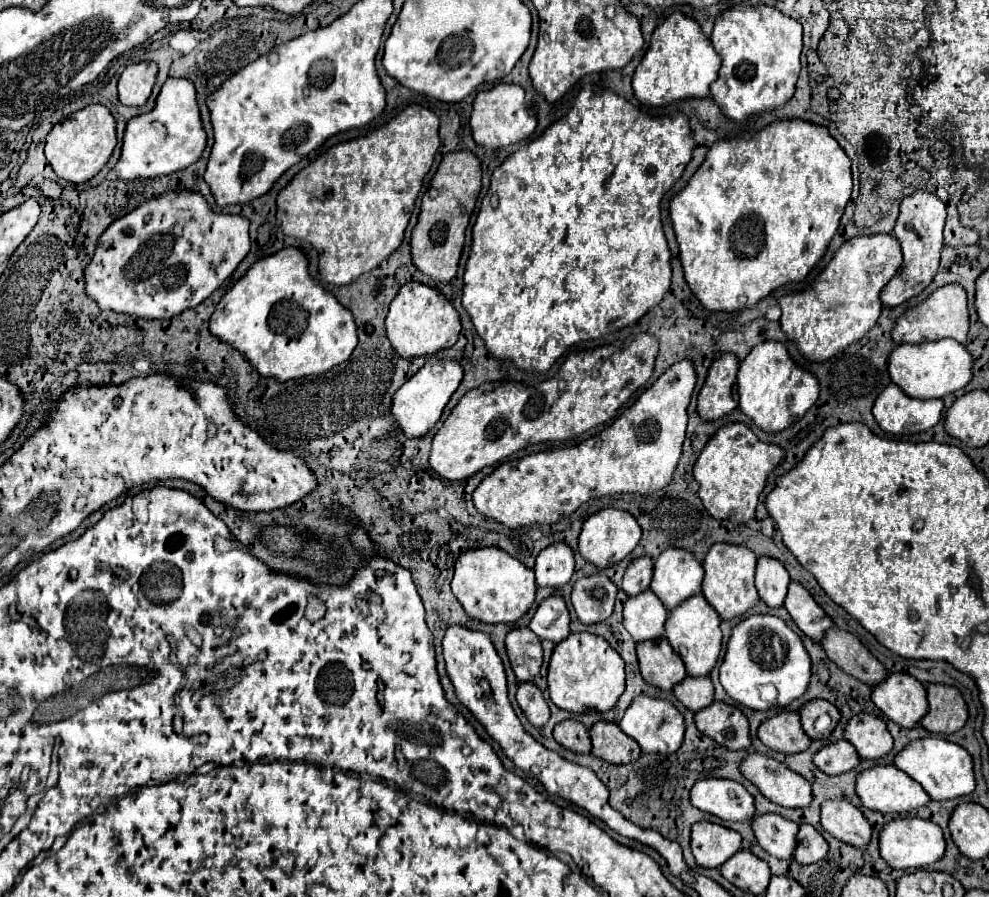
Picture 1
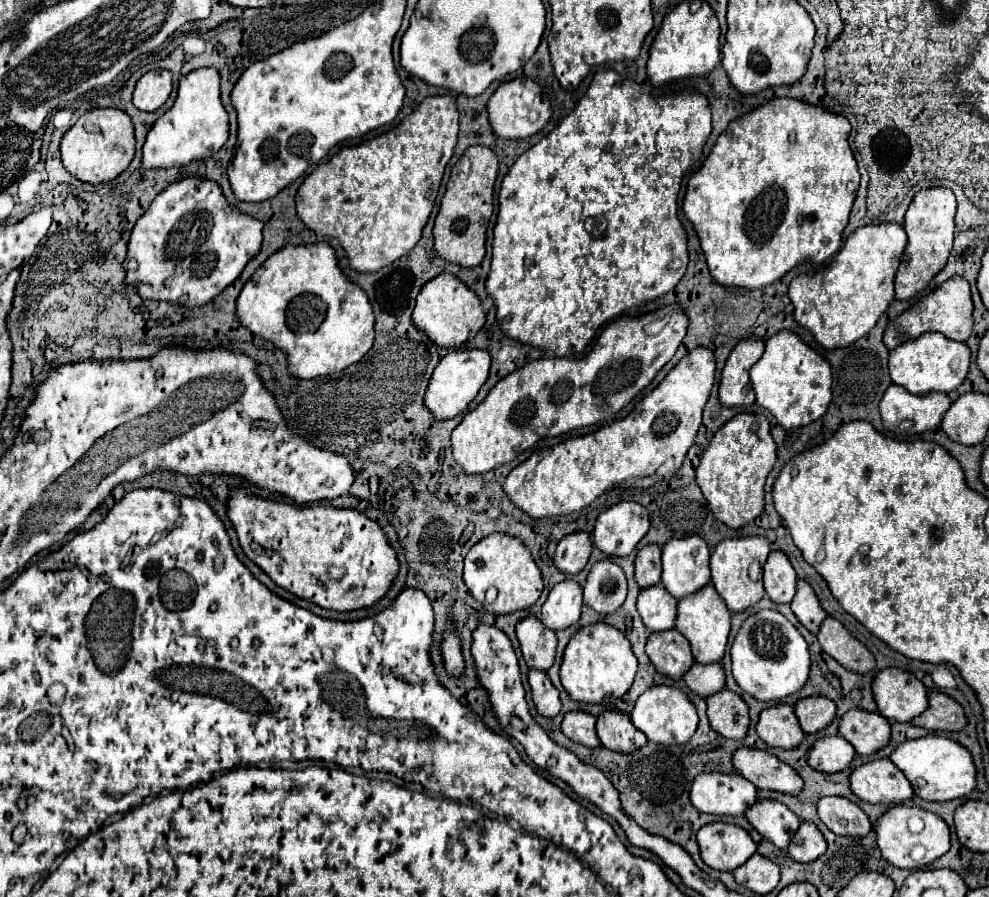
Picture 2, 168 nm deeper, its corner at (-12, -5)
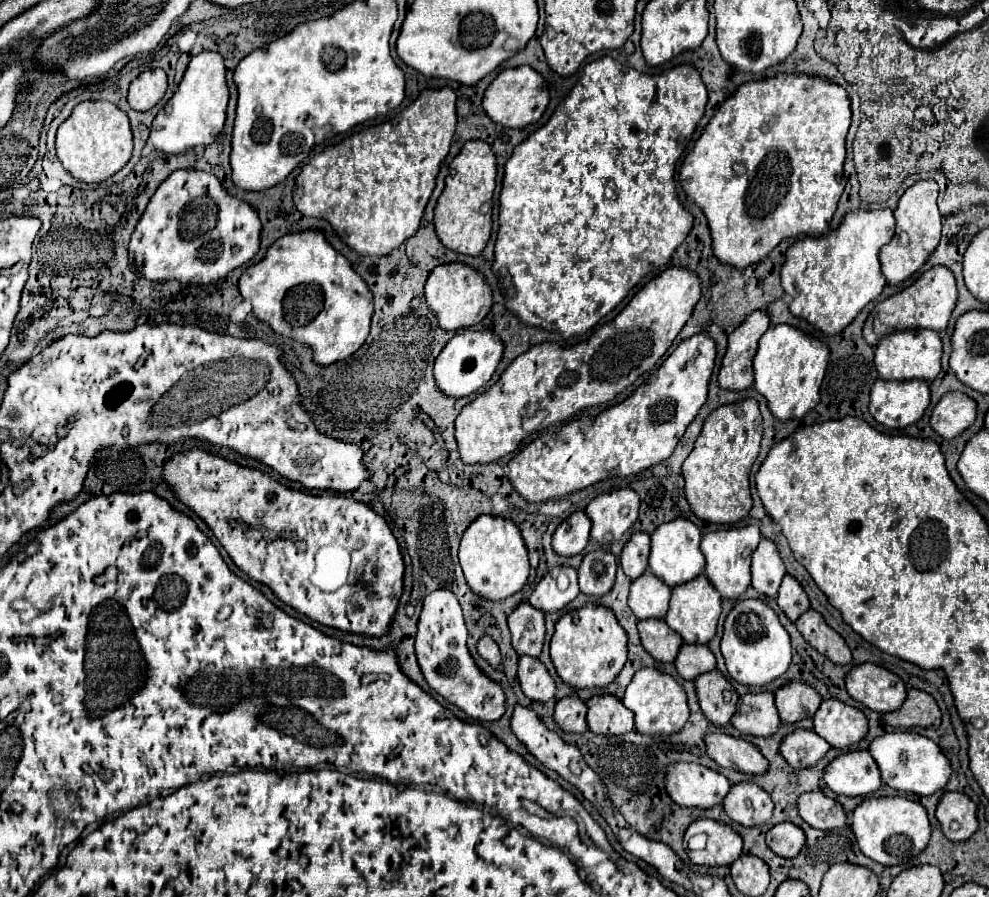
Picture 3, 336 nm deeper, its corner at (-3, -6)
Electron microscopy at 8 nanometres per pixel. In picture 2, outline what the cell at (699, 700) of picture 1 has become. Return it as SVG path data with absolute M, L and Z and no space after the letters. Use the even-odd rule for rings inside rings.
M693 663L693 667L683 675L683 679L689 685L689 689L701 697L725 689L725 673L721 663L711 663L711 665Z

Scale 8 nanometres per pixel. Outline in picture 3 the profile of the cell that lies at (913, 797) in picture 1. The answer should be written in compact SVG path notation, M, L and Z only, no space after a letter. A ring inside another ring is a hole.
M868 750L846 752L832 760L826 766L824 782L840 796L868 796L884 788L878 764Z

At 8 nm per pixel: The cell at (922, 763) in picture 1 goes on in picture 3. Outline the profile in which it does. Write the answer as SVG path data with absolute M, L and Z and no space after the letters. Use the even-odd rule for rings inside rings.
M892 732L892 734L878 736L870 744L870 754L878 762L884 784L900 792L910 792L918 796L944 792L952 776L950 760L942 752L942 748L930 738L914 732Z

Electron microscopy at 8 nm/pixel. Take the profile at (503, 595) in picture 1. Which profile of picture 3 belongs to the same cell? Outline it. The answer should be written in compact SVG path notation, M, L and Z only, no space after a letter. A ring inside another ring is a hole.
M480 516L470 524L460 542L460 566L470 590L486 600L504 600L520 592L528 582L528 552L518 528L508 518Z

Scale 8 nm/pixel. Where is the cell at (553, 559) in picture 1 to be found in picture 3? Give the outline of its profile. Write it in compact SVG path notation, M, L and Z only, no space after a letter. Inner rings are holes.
M574 512L566 518L552 536L552 548L558 556L576 556L580 554L590 538L590 520L584 512Z

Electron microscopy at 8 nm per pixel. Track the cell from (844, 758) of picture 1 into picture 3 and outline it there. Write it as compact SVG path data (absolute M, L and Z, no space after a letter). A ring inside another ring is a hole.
M800 728L786 736L780 752L792 768L812 768L830 752L830 748L832 746L814 730Z

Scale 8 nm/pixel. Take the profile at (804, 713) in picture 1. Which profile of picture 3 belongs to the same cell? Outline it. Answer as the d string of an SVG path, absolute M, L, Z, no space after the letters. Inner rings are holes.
M786 684L776 690L776 708L784 724L812 718L820 704L822 698L808 684Z

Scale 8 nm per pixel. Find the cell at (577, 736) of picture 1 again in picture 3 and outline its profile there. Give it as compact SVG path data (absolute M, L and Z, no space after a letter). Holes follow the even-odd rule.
M566 696L556 702L554 712L556 724L570 734L584 734L588 730L586 724L586 704L576 696Z

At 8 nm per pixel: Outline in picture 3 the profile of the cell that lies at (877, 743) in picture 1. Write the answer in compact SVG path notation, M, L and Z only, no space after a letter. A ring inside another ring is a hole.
M824 700L812 718L814 732L834 748L852 748L868 734L868 718L862 710L840 700Z

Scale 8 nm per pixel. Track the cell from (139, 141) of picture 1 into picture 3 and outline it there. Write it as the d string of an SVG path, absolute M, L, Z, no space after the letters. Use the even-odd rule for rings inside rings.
M202 52L194 56L180 80L170 102L156 114L152 130L148 136L148 146L162 154L182 154L190 148L212 144L224 128L226 106L228 106L228 86L226 86L226 68L222 56L216 52Z

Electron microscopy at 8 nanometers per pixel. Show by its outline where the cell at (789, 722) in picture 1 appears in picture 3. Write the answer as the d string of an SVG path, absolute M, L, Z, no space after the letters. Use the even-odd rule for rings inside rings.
M746 694L738 702L738 712L734 714L732 726L746 736L768 738L780 728L780 716L774 704L774 696L766 694Z

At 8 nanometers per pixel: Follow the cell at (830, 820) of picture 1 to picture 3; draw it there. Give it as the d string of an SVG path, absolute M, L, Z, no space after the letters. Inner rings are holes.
M806 792L798 798L798 812L804 822L818 830L834 830L848 826L846 810L824 792Z

